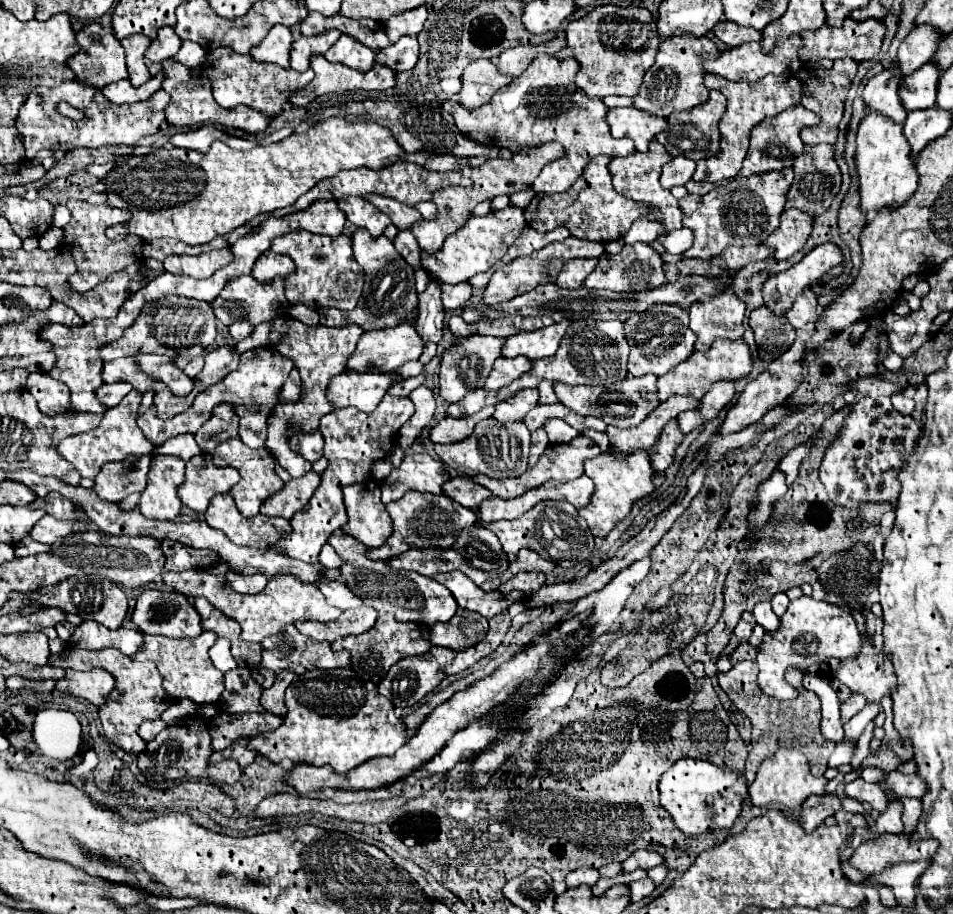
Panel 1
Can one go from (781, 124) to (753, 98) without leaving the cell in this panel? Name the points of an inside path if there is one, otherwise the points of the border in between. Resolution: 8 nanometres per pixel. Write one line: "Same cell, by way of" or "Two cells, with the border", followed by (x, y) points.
Two cells, with the border (739, 176), (739, 172), (743, 167), (743, 160), (749, 149), (751, 130), (764, 119), (775, 117), (782, 111), (801, 104)

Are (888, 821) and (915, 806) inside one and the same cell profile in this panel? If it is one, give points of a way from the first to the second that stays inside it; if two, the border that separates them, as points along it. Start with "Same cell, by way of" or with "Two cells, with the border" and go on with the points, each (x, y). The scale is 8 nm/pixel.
Two cells, with the border (897, 798), (899, 806), (901, 806), (902, 808), (901, 820), (904, 824), (905, 832)

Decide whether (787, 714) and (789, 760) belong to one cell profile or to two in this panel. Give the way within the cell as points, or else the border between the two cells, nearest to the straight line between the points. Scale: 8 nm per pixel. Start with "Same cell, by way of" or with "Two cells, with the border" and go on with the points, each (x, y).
Two cells, with the border (760, 763), (780, 749), (800, 750), (808, 760), (810, 773), (813, 776), (824, 776)

